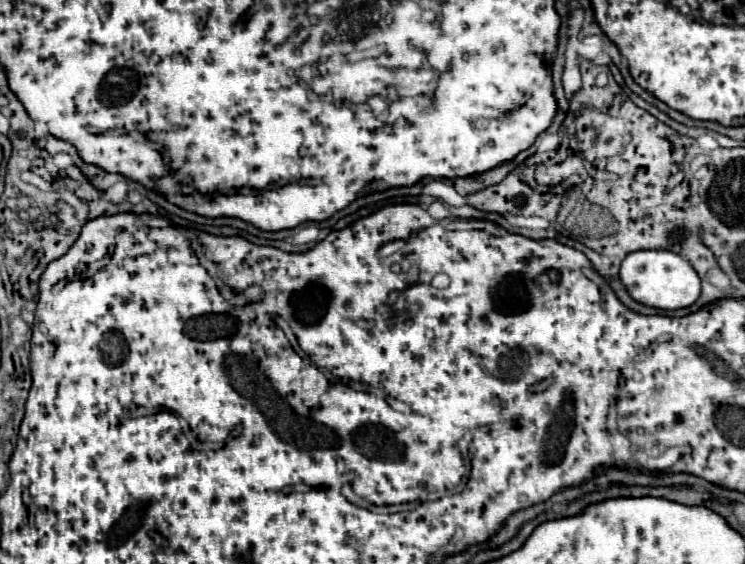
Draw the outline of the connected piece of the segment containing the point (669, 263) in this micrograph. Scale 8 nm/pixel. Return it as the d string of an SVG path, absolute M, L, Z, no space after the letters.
M662 249L634 251L626 255L620 267L620 281L624 283L628 295L634 301L664 311L690 307L700 297L700 289L702 289L702 281L694 271L694 267L684 257Z

